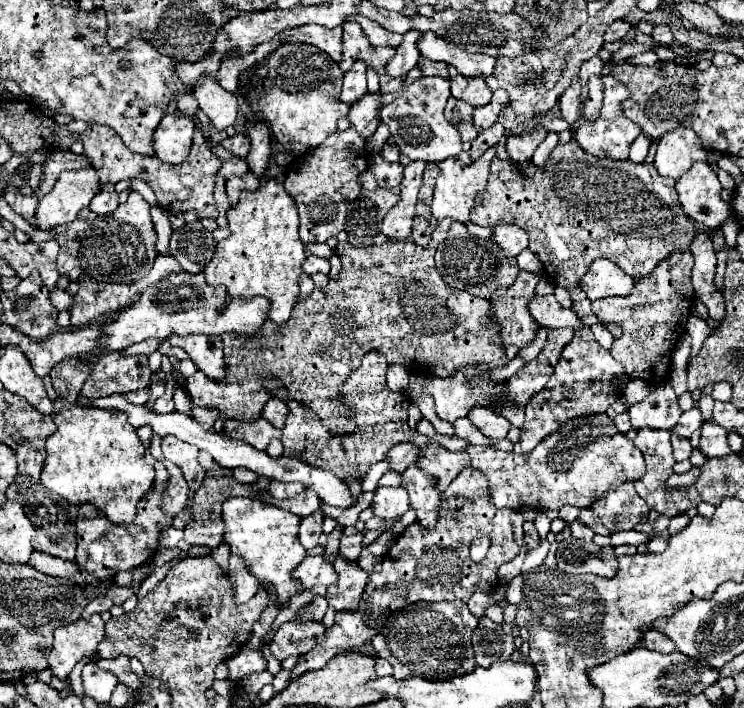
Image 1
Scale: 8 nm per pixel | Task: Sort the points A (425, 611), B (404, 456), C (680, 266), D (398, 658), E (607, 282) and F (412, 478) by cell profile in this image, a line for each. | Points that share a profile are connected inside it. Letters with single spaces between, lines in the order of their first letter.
A D
B
C
E
F

